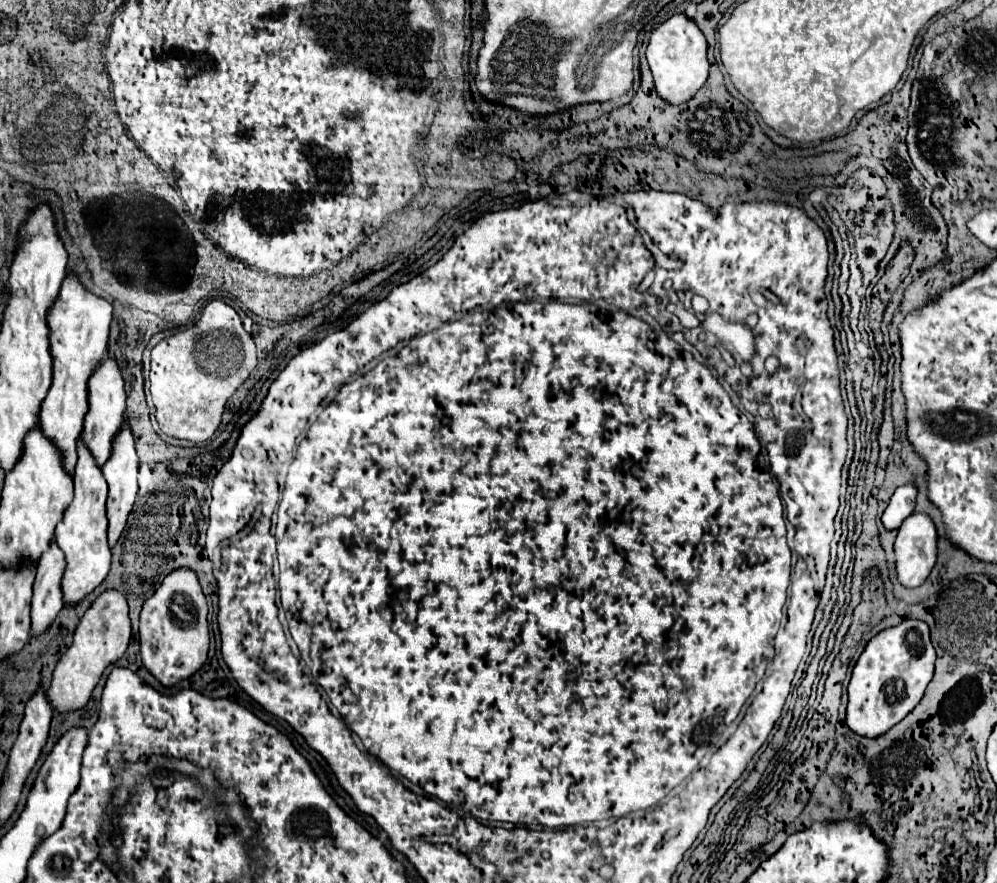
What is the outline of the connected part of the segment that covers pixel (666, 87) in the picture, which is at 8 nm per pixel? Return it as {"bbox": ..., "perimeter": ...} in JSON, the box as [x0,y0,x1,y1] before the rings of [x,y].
{"bbox":[645,14,709,106],"perimeter":[[[675,14],[653,30],[645,56],[653,72],[653,82],[659,98],[673,106],[681,106],[689,102],[707,82],[709,76],[707,40],[703,32],[697,28],[697,24],[689,20],[685,14]]]}

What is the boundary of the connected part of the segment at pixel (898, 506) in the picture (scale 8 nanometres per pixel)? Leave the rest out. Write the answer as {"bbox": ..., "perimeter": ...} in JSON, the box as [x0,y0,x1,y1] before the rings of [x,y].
{"bbox":[881,484,917,530],"perimeter":[[[903,484],[901,488],[895,490],[895,494],[889,500],[889,506],[881,516],[885,530],[897,530],[903,524],[903,520],[915,508],[915,494],[917,494],[917,488],[913,484]]]}

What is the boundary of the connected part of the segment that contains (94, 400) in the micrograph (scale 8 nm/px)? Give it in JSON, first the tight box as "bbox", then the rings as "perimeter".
{"bbox":[85,356,125,468],"perimeter":[[[109,356],[101,362],[99,370],[89,378],[89,412],[85,416],[85,446],[97,458],[97,464],[103,468],[103,464],[109,460],[109,454],[113,450],[113,438],[119,434],[121,424],[125,422],[125,388],[123,388],[123,378],[117,368],[117,362]]]}

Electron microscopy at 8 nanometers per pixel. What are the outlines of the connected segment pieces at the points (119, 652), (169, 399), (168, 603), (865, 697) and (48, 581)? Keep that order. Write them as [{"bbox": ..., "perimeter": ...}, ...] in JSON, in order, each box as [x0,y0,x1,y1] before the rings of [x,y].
[{"bbox":[45,590,131,714],"perimeter":[[[105,590],[83,614],[75,630],[73,646],[61,656],[61,660],[53,670],[51,686],[45,692],[53,712],[65,714],[85,708],[103,672],[107,670],[107,666],[115,664],[125,654],[129,640],[131,640],[131,622],[127,614],[127,600],[117,590]]]},{"bbox":[149,300,255,444],"perimeter":[[[223,300],[209,302],[193,330],[179,330],[151,350],[149,380],[161,432],[193,444],[207,442],[221,424],[227,400],[255,366],[255,344],[243,330],[239,314]]]},{"bbox":[139,568,209,688],"perimeter":[[[181,568],[169,574],[159,590],[143,604],[139,642],[143,666],[167,688],[191,678],[203,668],[209,652],[207,600],[193,570]]]},{"bbox":[845,620,937,738],"perimeter":[[[903,620],[899,626],[879,632],[875,638],[869,640],[867,648],[863,650],[861,658],[855,664],[855,670],[853,670],[853,676],[849,682],[849,702],[847,702],[845,724],[855,734],[861,734],[865,738],[877,738],[877,736],[889,732],[919,704],[927,684],[933,678],[935,658],[937,658],[937,654],[929,640],[929,626],[921,620]]]},{"bbox":[31,542,65,636],"perimeter":[[[53,542],[49,550],[41,556],[37,566],[37,576],[33,584],[31,600],[31,636],[41,636],[49,630],[59,610],[63,608],[61,600],[61,574],[65,570],[65,558],[59,546]]]}]

